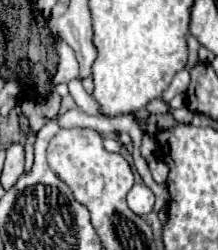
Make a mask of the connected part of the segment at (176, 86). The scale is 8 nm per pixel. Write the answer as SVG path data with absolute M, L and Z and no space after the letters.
M184 68L174 76L170 86L163 92L162 99L166 102L170 102L177 94L185 93L190 84L190 80L189 71Z

